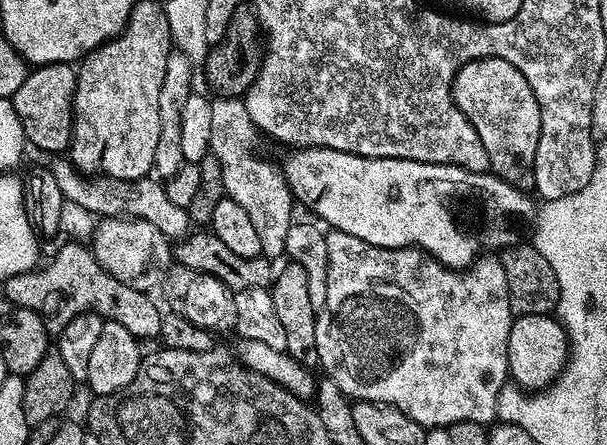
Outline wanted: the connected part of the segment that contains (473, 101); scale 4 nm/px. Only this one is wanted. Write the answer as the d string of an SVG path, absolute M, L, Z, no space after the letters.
M481 57L478 61L467 63L455 75L453 80L453 101L463 111L463 115L475 127L479 135L479 143L483 143L483 151L488 168L494 177L501 177L511 187L522 191L533 189L535 183L535 151L539 151L539 131L541 130L541 112L535 99L535 91L531 91L531 83L523 79L523 75L511 63L498 57Z

